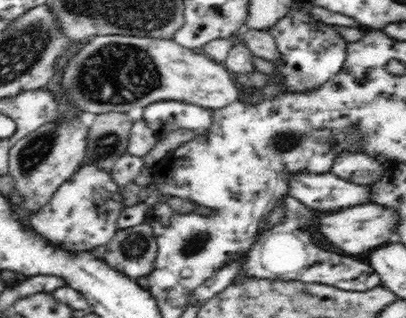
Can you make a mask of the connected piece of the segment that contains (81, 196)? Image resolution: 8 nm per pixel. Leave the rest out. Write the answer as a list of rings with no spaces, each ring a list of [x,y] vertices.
[[[82,164],[73,175],[54,193],[44,207],[30,214],[30,226],[46,241],[70,251],[91,251],[94,247],[106,245],[119,230],[118,215],[121,214],[123,192],[112,182],[110,173],[96,166]]]

